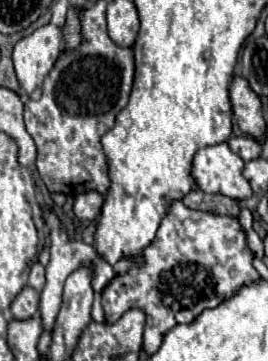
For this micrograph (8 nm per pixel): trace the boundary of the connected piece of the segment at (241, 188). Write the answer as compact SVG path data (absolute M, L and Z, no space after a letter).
M228 143L200 149L192 161L192 177L200 191L220 193L230 199L252 197L252 187L242 175L244 161L230 151Z

